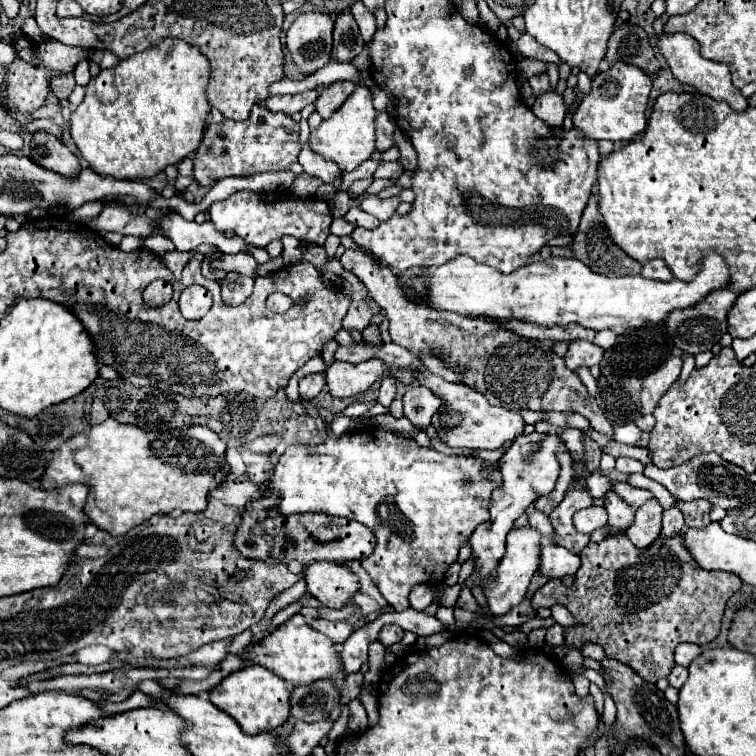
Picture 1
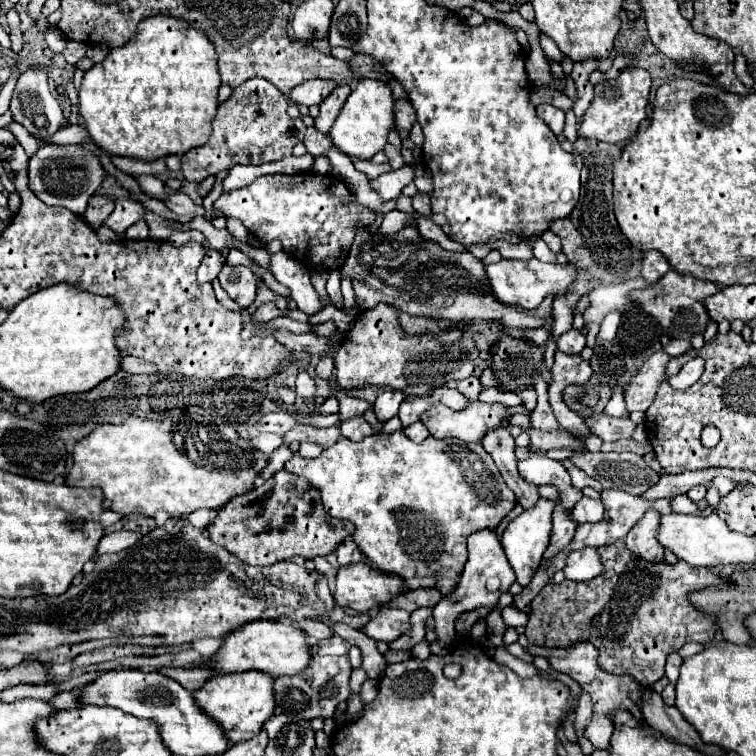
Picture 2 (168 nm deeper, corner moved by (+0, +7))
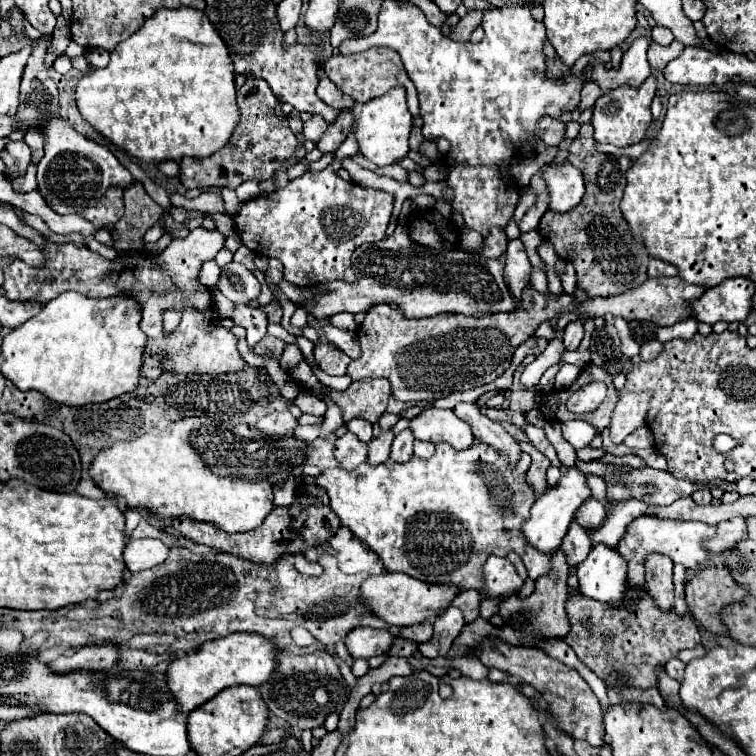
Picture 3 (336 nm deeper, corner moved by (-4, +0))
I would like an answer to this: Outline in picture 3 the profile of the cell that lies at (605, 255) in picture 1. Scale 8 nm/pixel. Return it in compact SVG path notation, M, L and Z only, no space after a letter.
M591 123L581 125L579 135L569 147L567 159L583 171L587 187L583 203L579 203L575 211L567 211L567 215L547 211L539 223L539 233L553 243L561 259L573 263L577 271L577 287L589 297L615 297L643 285L647 281L649 253L633 239L619 211L625 189L625 171L631 167L631 159L615 159L611 155L599 153L595 147Z

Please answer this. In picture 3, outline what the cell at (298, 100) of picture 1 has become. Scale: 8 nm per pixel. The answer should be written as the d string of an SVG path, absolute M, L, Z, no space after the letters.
M321 73L321 75L323 75L323 77L321 77L321 83L319 83L319 87L317 87L317 97L319 97L323 103L331 105L333 109L351 109L351 107L355 105L355 101L353 101L351 97L343 95L341 89L335 87L335 85L327 79L325 73Z

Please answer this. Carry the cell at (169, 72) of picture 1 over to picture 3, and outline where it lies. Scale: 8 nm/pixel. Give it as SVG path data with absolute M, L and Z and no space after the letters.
M191 7L159 9L159 13L155 13L151 19L147 19L141 29L137 29L129 39L121 41L115 47L115 51L111 53L111 61L105 69L91 69L91 73L83 75L83 79L77 85L77 107L83 115L83 119L91 127L95 127L101 135L105 135L113 145L127 151L131 157L137 157L137 159L147 161L147 163L161 163L167 159L181 161L183 157L203 159L203 157L219 151L229 141L229 137L233 135L233 129L239 123L239 111L237 111L237 101L235 101L235 75L233 75L233 63L231 63L231 57L227 53L227 47L219 39L219 33L211 27L209 19L201 11L195 11Z

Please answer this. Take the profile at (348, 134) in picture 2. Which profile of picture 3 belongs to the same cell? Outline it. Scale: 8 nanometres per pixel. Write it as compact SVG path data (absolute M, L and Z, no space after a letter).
M395 87L395 89L387 91L385 95L363 103L361 111L355 119L355 139L357 139L357 145L359 145L359 153L379 167L391 165L391 163L403 159L409 151L407 139L409 139L409 131L411 131L411 125L413 125L411 119L413 117L407 109L403 87Z

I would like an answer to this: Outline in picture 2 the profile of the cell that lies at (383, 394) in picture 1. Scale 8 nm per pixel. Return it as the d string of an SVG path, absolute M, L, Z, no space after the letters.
M399 390L381 392L379 398L377 398L375 404L373 404L375 414L377 414L377 420L379 420L379 422L387 422L387 420L391 420L393 416L397 416L399 404L403 402L403 398L405 398L405 394L399 392Z

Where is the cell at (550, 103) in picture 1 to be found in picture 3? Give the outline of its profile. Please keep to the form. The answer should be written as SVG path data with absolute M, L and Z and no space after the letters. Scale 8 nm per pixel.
M557 121L559 125L555 125L555 129L549 129L547 131L547 135L541 135L541 139L543 139L543 143L545 145L559 145L563 139L565 139L565 123L561 123L561 121Z

